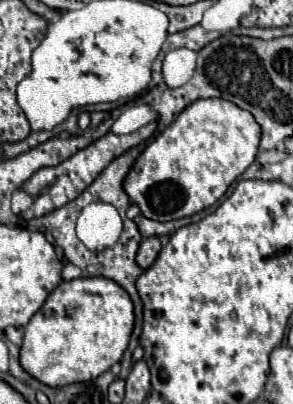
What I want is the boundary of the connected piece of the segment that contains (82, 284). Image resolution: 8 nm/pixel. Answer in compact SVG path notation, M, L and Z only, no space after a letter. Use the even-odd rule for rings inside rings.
M106 277L62 281L24 327L20 363L32 377L50 387L92 381L122 359L132 329L134 305L116 281Z

